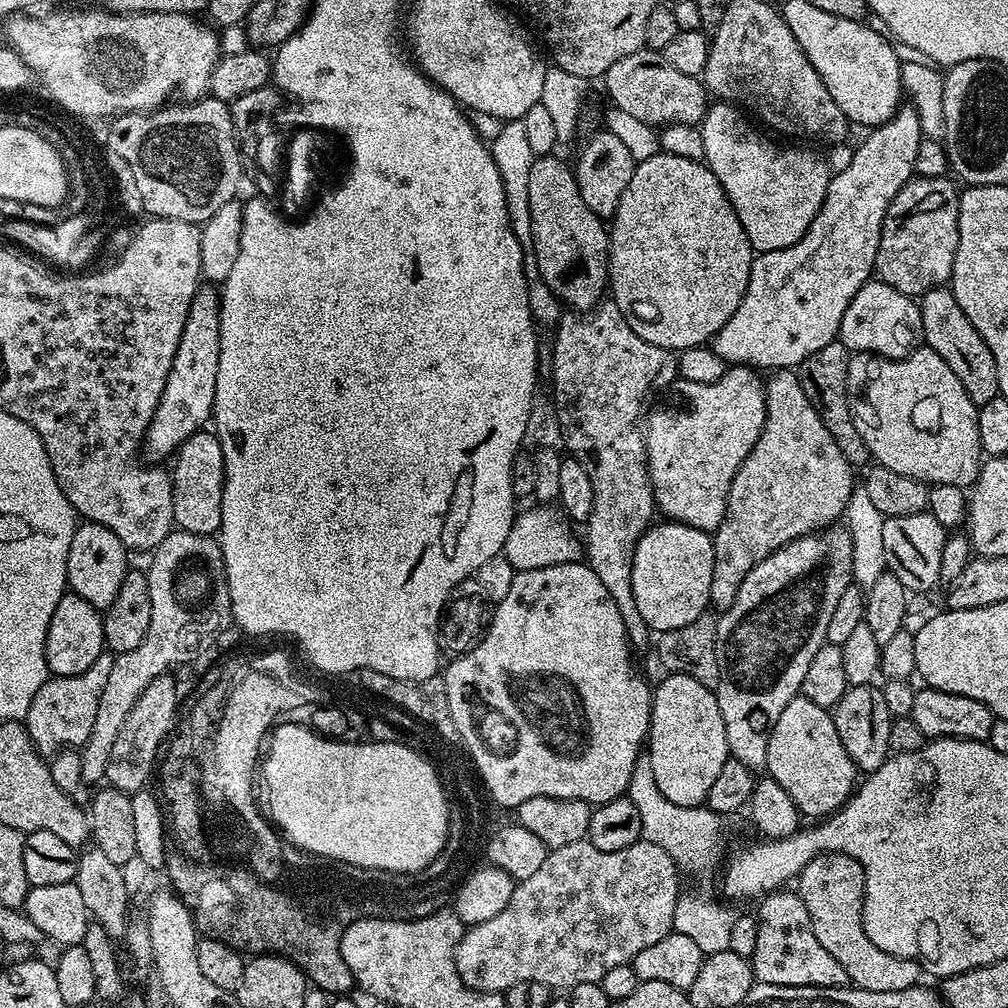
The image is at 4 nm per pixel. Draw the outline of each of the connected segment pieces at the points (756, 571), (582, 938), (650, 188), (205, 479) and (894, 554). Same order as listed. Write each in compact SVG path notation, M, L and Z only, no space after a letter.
M837 522L819 532L812 532L809 536L798 538L786 546L782 546L774 554L770 554L758 566L746 574L742 586L738 586L738 594L734 602L728 608L719 613L716 621L716 653L718 654L718 666L720 667L720 681L716 687L716 701L718 710L722 710L722 722L726 726L726 742L728 743L728 754L733 760L737 760L743 766L751 770L763 769L768 762L768 739L772 733L774 722L778 722L778 714L786 710L786 706L795 696L800 695L802 678L806 678L806 670L810 667L810 662L814 659L814 654L818 654L820 647L826 643L826 626L830 626L830 618L834 614L834 606L838 606L838 598L853 583L851 568L851 534L843 523Z
M587 838L578 842L570 842L570 846L553 848L549 851L546 862L542 862L542 867L535 874L530 874L530 878L517 883L514 894L510 894L510 902L506 902L502 914L494 914L494 918L489 918L487 922L481 924L471 925L465 931L456 948L458 974L468 988L475 988L477 992L498 992L501 994L507 992L510 986L514 986L518 982L542 982L550 990L556 990L556 988L567 990L578 986L578 982L598 984L600 979L606 976L607 971L614 970L616 966L631 963L631 960L637 956L640 950L644 950L646 946L654 945L659 939L673 931L674 910L678 897L676 874L678 875L678 867L670 854L657 844L643 839L632 846L628 846L625 850L618 851L598 850L598 846L594 846Z
M662 151L654 157L637 163L634 174L630 178L630 186L626 186L616 207L616 214L610 220L607 287L610 289L611 303L616 304L618 310L622 310L630 330L634 330L638 338L646 338L646 342L654 346L662 346L673 354L682 353L687 348L707 345L718 334L718 330L722 330L722 326L730 322L730 314L738 310L738 302L742 302L746 294L746 286L750 282L750 266L753 259L754 249L752 243L746 238L746 230L742 230L742 222L738 222L738 214L734 214L734 206L729 202L726 190L722 190L718 178L709 170L707 163L690 158L678 158L674 154Z
M201 430L186 438L184 445L175 453L175 460L176 465L170 468L175 527L181 532L203 536L219 533L222 522L224 459L215 431Z
M925 510L918 514L887 517L882 526L882 533L887 571L892 572L898 582L902 582L909 594L928 592L935 584L941 583L942 546L946 529L931 512Z

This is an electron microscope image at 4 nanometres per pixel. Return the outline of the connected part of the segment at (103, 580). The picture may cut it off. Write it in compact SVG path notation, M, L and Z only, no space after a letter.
M81 523L70 542L70 554L66 562L68 588L86 598L90 606L101 610L108 609L122 587L122 578L130 570L128 556L129 549L124 547L114 530L106 530L106 526L101 524Z

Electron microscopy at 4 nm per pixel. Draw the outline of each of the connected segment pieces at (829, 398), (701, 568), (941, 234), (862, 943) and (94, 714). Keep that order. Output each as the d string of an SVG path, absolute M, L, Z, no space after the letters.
M839 339L832 340L822 346L822 350L814 350L810 358L799 364L798 375L802 390L806 390L806 398L810 398L814 410L818 410L818 418L822 418L826 430L830 430L830 438L834 438L838 450L842 450L842 458L846 458L846 462L852 465L853 469L860 470L869 463L870 457L866 442L862 442L862 434L858 434L858 426L854 426L852 411L848 405L846 374L849 355L848 349Z
M659 522L653 523L642 534L642 538L638 542L638 546L634 550L634 558L632 559L632 585L634 586L634 603L638 605L638 614L642 614L642 622L646 622L646 626L653 633L659 634L666 630L678 630L678 626L687 626L689 622L694 622L694 618L705 615L710 608L710 582L714 578L714 546L712 545L713 537L709 533L698 530L694 526L686 526L675 522Z
M916 176L894 194L884 215L875 275L902 294L919 298L931 288L952 279L954 254L958 250L958 202L960 192L948 176Z
M825 850L820 856L800 869L798 895L810 914L814 938L846 970L849 981L862 990L893 992L917 987L921 983L922 969L914 960L898 958L878 950L864 929L864 871L862 866L844 852Z
M106 650L96 659L94 666L90 666L90 670L82 670L82 674L73 676L52 676L42 690L34 694L34 702L30 702L30 710L22 723L41 756L51 758L57 752L83 749L98 718L102 690L106 690L106 681L110 679L112 657L113 653Z

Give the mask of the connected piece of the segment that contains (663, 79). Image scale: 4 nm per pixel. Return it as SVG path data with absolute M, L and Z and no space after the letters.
M643 48L618 59L607 69L602 83L613 107L655 128L665 124L699 125L710 104L703 81L699 77L679 73L657 49Z

